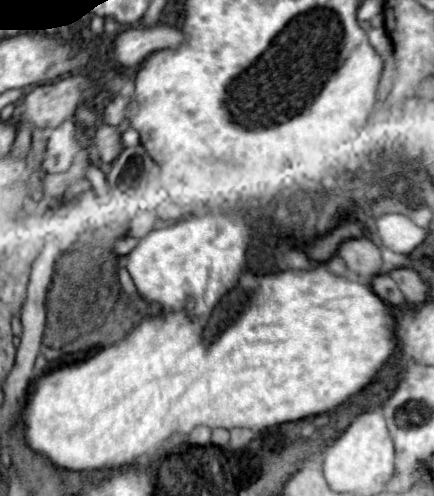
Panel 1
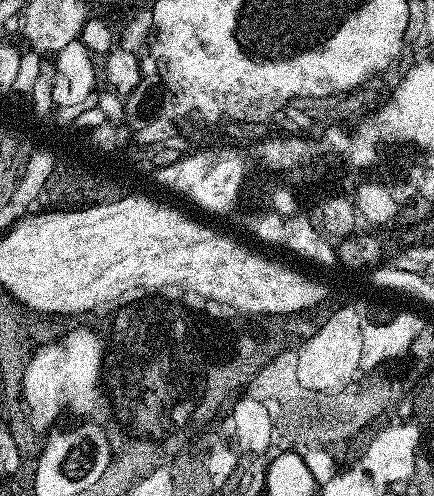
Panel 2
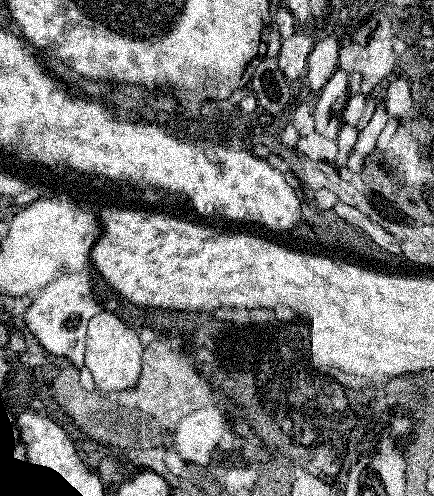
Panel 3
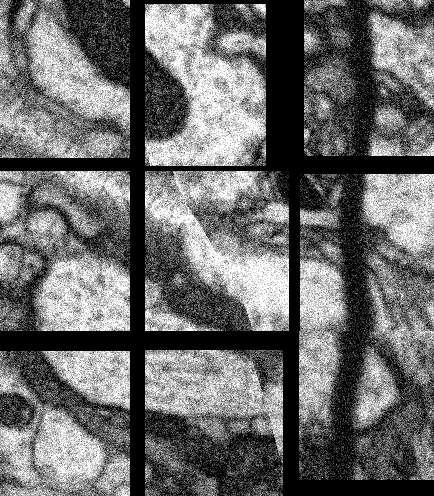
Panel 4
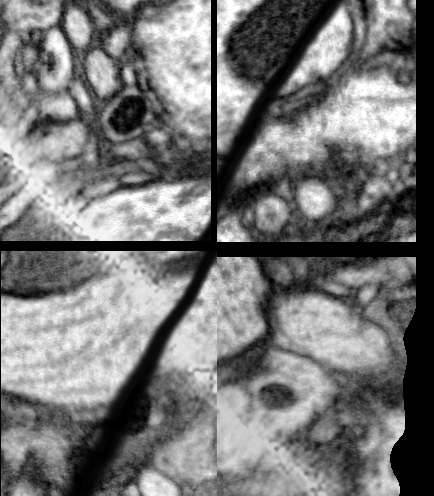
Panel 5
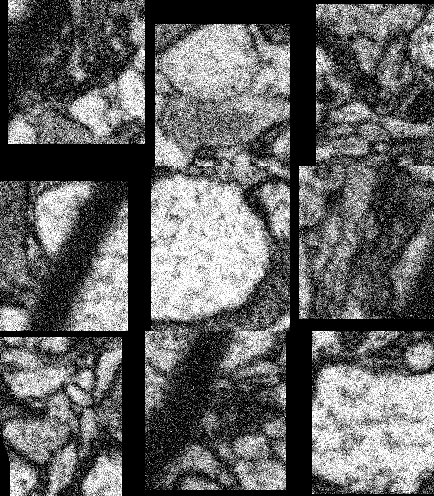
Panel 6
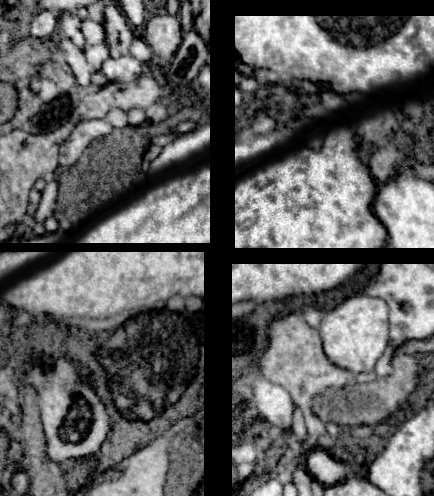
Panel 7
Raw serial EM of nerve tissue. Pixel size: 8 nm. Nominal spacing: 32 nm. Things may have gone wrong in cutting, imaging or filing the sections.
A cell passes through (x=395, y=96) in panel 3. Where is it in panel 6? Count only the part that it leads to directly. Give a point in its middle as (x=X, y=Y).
(x=421, y=355)

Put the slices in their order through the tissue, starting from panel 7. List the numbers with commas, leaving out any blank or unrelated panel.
7, 3, 5, 2, 1, 4, 6

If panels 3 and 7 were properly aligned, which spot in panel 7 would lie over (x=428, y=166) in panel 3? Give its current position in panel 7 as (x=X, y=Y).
(x=6, y=67)

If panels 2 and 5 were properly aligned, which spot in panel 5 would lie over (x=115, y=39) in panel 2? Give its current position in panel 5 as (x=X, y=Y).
(x=94, y=36)

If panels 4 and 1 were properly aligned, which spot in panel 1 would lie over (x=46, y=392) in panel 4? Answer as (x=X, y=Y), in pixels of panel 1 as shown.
(x=381, y=398)

